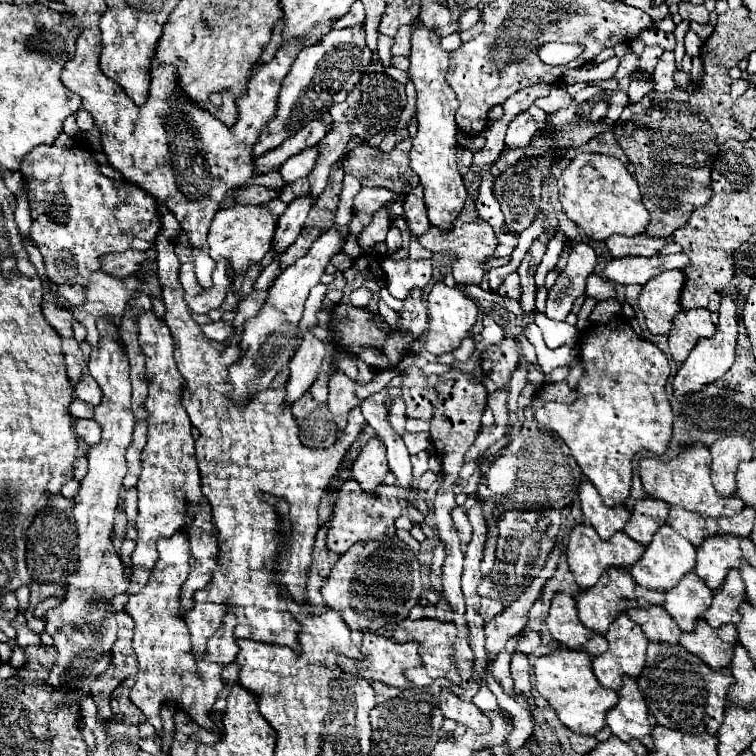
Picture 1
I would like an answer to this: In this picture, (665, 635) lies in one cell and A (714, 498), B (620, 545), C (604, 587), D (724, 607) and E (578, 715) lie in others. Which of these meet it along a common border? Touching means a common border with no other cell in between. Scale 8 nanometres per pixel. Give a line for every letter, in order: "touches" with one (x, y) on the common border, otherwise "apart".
A: apart
B: apart
C: touches (631, 607)
D: apart
E: apart

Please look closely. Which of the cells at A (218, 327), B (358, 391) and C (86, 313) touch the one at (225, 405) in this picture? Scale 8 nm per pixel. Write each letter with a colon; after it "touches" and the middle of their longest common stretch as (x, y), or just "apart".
A: touches (209, 338)
B: touches (347, 418)
C: touches (159, 284)

